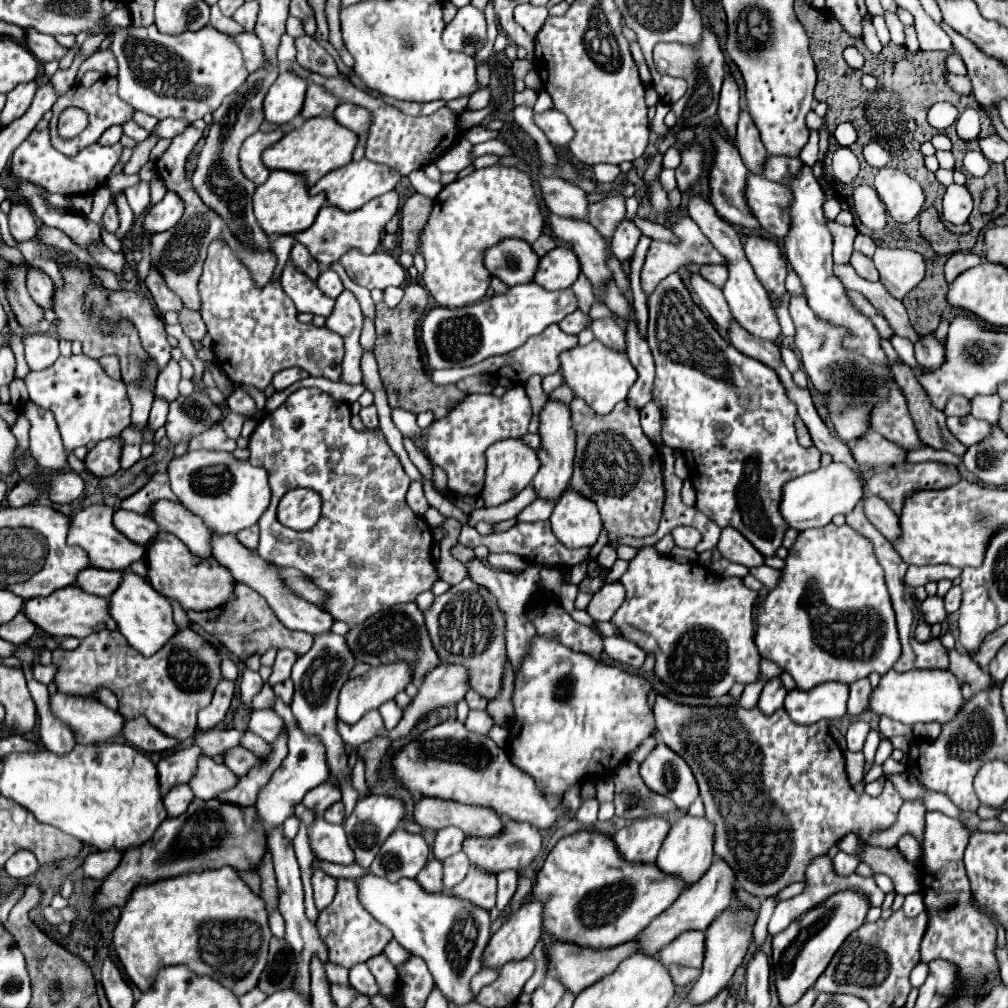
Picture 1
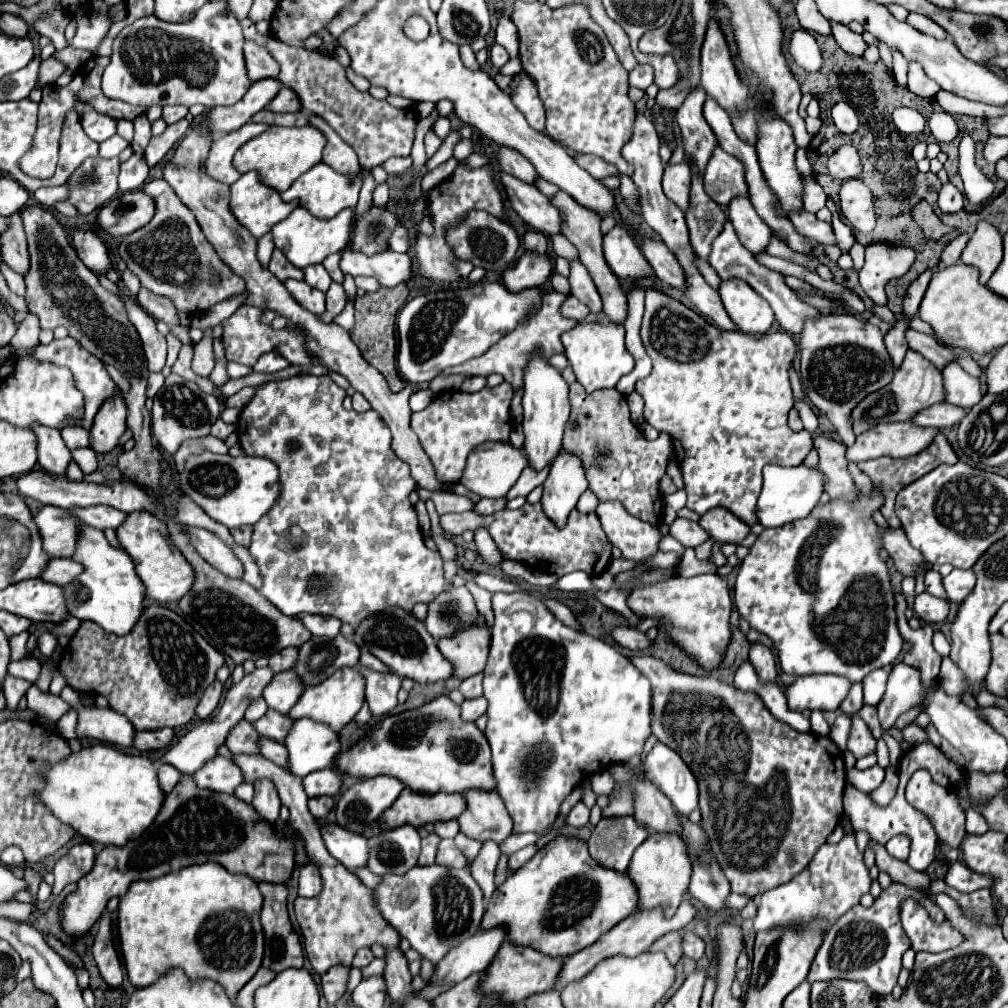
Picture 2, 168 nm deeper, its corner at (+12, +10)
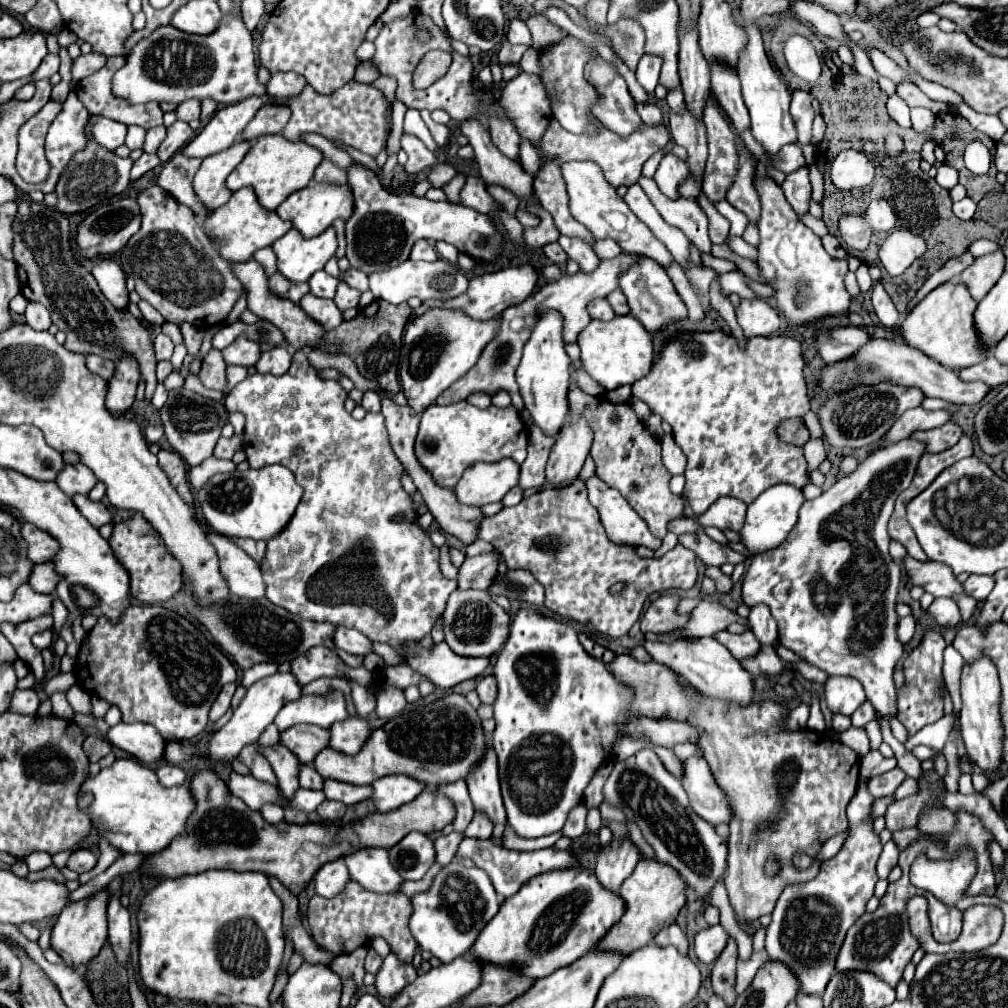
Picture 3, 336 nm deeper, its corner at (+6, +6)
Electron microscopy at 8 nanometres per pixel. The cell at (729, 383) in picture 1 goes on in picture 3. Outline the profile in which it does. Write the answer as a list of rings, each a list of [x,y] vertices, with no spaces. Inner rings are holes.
[[[678,332],[676,338],[670,338],[662,350],[660,350],[660,356],[658,360],[654,362],[654,368],[650,370],[650,374],[646,374],[642,380],[638,380],[634,386],[632,386],[632,394],[640,400],[644,400],[650,410],[654,414],[658,414],[664,422],[668,422],[672,426],[672,434],[674,434],[674,440],[676,444],[684,450],[686,458],[690,460],[688,466],[686,466],[686,496],[690,500],[690,506],[694,510],[696,516],[704,514],[718,498],[722,496],[732,496],[732,498],[738,498],[742,500],[744,504],[752,504],[766,488],[774,486],[774,484],[780,484],[780,482],[788,482],[788,484],[794,484],[798,488],[804,488],[804,484],[808,482],[808,476],[806,476],[806,458],[804,458],[804,450],[802,446],[794,446],[794,444],[784,444],[778,434],[776,434],[776,428],[782,420],[786,418],[794,418],[794,416],[804,416],[808,410],[810,410],[810,400],[808,400],[808,388],[806,388],[806,380],[804,380],[804,358],[802,358],[802,344],[796,340],[796,338],[790,338],[790,336],[756,336],[756,338],[748,338],[746,340],[746,346],[740,346],[738,340],[730,334],[724,334],[724,332]]]

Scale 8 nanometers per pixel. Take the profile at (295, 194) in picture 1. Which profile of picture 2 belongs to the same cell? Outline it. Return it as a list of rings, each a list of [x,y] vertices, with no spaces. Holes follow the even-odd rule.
[[[256,172],[242,174],[230,186],[230,210],[254,238],[270,232],[272,226],[284,220],[296,206],[296,202],[282,202],[280,194],[266,188]]]

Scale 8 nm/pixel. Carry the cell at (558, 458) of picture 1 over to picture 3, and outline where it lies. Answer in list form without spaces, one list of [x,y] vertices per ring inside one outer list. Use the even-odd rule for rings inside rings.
[[[542,312],[530,340],[524,346],[522,362],[516,370],[516,382],[524,398],[526,410],[530,412],[536,426],[546,436],[556,436],[568,416],[568,378],[570,378],[570,358],[562,342],[562,318],[558,312]]]

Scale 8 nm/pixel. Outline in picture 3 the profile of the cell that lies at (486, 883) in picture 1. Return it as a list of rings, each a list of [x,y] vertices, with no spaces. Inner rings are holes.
[[[476,812],[476,814],[474,814],[474,820],[468,824],[468,828],[466,828],[464,836],[466,836],[466,838],[488,840],[488,838],[492,836],[492,822],[490,822],[484,814]]]

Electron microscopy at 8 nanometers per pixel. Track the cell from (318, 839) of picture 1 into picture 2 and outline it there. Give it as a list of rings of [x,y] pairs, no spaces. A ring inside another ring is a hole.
[[[324,824],[320,828],[328,852],[342,862],[350,872],[368,864],[368,838],[362,834],[348,832],[336,824]]]

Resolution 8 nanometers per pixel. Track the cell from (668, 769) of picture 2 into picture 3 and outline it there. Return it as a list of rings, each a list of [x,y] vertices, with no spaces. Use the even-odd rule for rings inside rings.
[[[690,756],[682,762],[684,778],[682,786],[688,794],[690,808],[710,824],[720,824],[730,820],[730,806],[724,792],[718,788],[706,760]]]

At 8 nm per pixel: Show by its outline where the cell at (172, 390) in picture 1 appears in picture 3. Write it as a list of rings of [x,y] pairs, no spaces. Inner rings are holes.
[[[158,334],[158,336],[154,338],[154,352],[156,352],[156,360],[158,360],[158,362],[170,360],[172,350],[174,350],[174,344],[172,344],[172,340],[170,340],[168,336]]]

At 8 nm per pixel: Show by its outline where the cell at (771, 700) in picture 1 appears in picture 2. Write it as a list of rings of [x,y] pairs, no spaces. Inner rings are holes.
[[[752,642],[750,646],[750,662],[756,668],[760,680],[764,682],[776,682],[778,672],[776,672],[776,660],[774,654],[768,646],[760,644],[760,642]]]

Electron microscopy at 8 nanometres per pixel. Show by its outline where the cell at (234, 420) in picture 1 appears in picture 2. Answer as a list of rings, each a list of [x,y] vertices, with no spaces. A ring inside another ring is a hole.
[[[220,418],[216,420],[216,424],[212,426],[212,436],[216,436],[216,438],[220,438],[220,440],[226,440],[232,432],[236,432],[236,424],[226,424],[226,422],[222,422]]]

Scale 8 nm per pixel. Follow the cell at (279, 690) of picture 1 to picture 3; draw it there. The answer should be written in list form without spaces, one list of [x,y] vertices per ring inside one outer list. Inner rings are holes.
[[[318,678],[318,680],[312,680],[310,684],[304,684],[302,686],[302,694],[328,694],[330,690],[342,690],[346,700],[348,700],[348,712],[350,716],[356,714],[354,706],[352,706],[352,700],[350,700],[350,686],[346,684],[346,680],[338,680],[338,678]]]

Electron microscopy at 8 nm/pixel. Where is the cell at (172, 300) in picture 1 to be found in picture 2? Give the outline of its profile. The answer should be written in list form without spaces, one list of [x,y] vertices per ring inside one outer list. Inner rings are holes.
[[[146,288],[140,290],[140,294],[138,294],[136,300],[138,300],[138,304],[140,304],[152,318],[166,322],[168,326],[180,326],[180,322],[178,322],[178,312],[176,312],[176,308],[172,308],[172,302],[170,302],[170,300],[164,300],[164,298],[160,298],[160,296],[152,294],[152,292],[146,292]]]

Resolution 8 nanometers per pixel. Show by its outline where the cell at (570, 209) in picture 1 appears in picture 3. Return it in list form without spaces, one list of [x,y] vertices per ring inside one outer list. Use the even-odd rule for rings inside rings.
[[[490,120],[490,138],[504,156],[514,162],[520,158],[520,134],[508,120]]]

